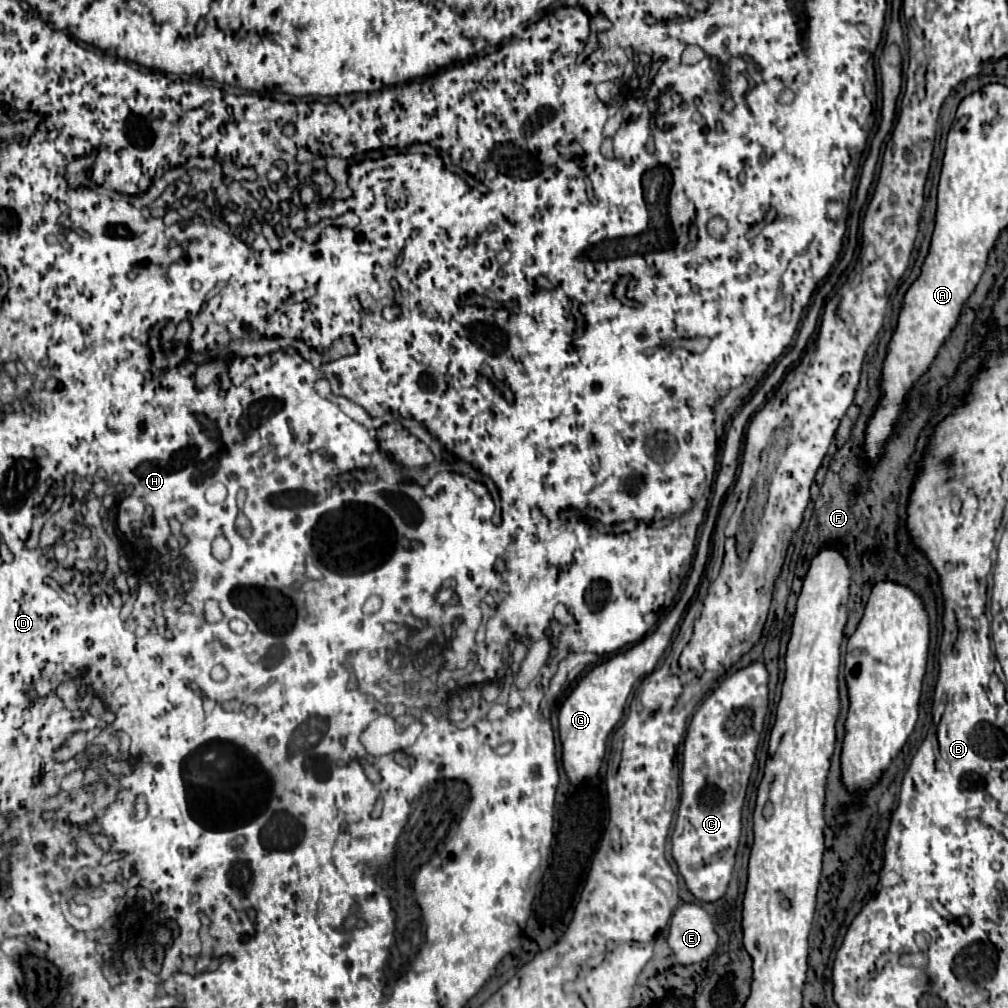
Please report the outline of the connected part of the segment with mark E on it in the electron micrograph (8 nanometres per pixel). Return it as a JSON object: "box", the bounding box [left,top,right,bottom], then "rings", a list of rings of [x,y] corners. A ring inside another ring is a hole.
{"box":[667,904,717,966],"rings":[[[697,904],[679,906],[671,918],[667,944],[677,964],[687,966],[707,960],[717,946],[717,934],[709,914]]]}

